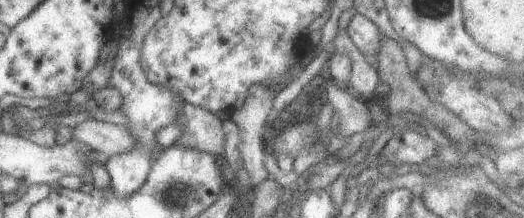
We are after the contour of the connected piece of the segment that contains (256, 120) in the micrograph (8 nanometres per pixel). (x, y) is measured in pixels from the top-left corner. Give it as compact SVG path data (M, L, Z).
M271 86L251 88L242 106L231 112L231 126L238 140L238 150L253 187L269 178L263 167L263 139L265 120L271 113L277 93Z

